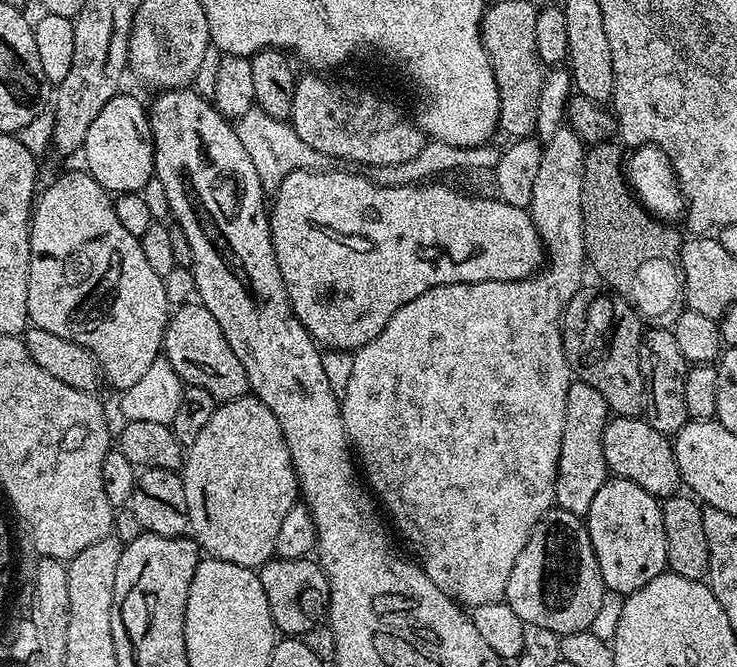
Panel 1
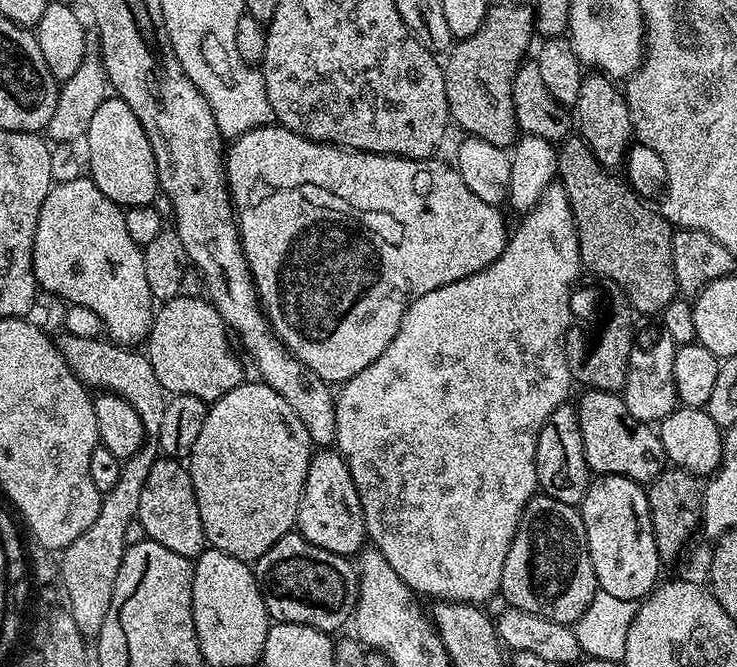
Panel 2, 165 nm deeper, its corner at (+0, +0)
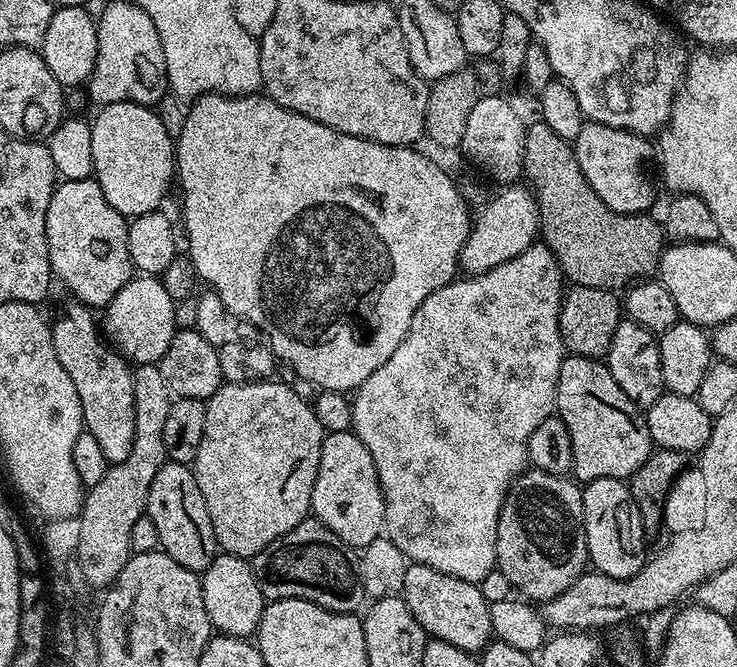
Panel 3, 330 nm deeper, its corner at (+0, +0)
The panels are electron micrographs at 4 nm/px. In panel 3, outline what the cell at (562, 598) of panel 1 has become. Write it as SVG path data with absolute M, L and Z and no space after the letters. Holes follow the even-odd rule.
M528 470L517 476L512 483L498 518L496 563L521 597L532 602L552 600L558 594L562 594L562 590L571 586L579 576L584 575L589 558L584 533L583 497L581 485L568 476Z

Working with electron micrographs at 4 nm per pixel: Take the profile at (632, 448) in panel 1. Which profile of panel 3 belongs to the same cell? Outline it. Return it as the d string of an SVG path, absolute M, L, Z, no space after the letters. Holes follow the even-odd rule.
M565 355L558 374L555 415L570 430L571 475L577 481L598 478L627 481L654 451L645 413L626 398L603 359Z

